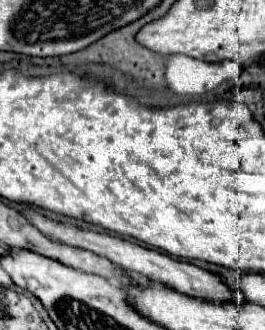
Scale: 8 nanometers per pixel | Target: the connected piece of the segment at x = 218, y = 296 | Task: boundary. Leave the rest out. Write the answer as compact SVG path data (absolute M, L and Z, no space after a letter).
M20 207L20 213L24 217L28 217L44 235L48 235L50 239L54 241L60 241L60 243L68 243L68 245L74 245L74 247L82 247L82 249L88 249L100 257L106 257L110 259L114 265L120 265L122 269L128 269L128 271L136 271L140 275L146 275L148 279L156 279L180 293L186 293L186 295L192 295L192 297L198 297L198 299L210 299L210 301L234 301L234 303L246 303L246 297L234 289L230 289L222 279L218 279L214 273L208 273L192 263L186 263L186 261L178 261L166 253L160 253L156 249L148 249L148 247L142 247L138 243L130 243L128 239L122 239L118 235L110 235L110 233L98 233L98 231L92 231L92 229L82 229L82 227L74 227L74 225L68 225L68 223L62 223L58 219L50 219L46 215L40 213L40 209L34 209L34 207Z

